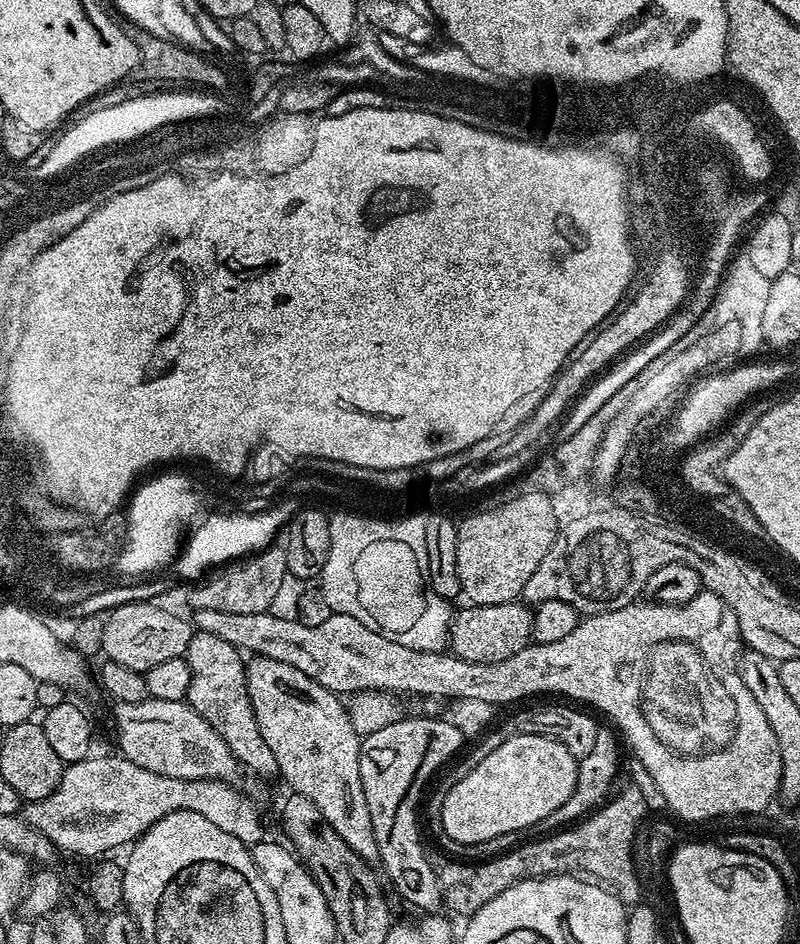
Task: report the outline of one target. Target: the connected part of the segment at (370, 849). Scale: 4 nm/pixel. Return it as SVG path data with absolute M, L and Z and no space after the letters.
M252 656L244 673L258 730L262 730L266 746L270 746L278 761L279 779L285 780L292 792L310 798L322 818L334 826L338 838L367 864L375 865L380 855L374 822L370 822L370 806L366 806L366 794L362 790L362 737L350 722L345 701L337 693L326 690L326 686L318 686L314 678L306 678L302 670L294 670L286 662L274 662L274 658Z

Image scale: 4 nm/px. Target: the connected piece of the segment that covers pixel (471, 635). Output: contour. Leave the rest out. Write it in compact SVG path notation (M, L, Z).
M520 600L467 606L453 615L448 630L451 655L475 664L497 664L522 650L532 640L533 609Z

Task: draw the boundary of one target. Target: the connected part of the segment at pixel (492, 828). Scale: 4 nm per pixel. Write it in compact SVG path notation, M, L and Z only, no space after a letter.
M515 736L498 750L494 750L487 758L482 758L450 794L446 794L444 803L439 805L440 824L444 832L453 840L456 846L462 844L473 844L474 842L486 842L486 838L498 838L498 834L510 834L511 832L523 833L524 828L535 829L536 823L546 814L554 814L558 806L570 798L570 794L576 785L577 757L566 750L557 740L551 740L545 736Z

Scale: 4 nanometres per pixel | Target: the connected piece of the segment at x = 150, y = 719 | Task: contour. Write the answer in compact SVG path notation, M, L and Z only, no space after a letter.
M151 698L142 702L129 704L116 704L116 744L119 755L125 756L130 762L138 762L138 766L146 766L146 770L154 770L154 774L166 774L170 778L186 778L187 780L222 780L235 781L238 762L226 746L226 742L184 700L153 700Z

